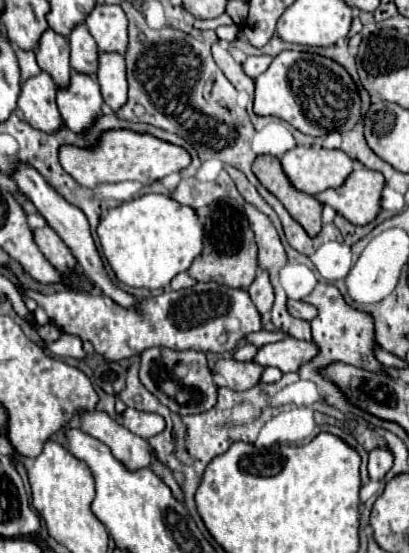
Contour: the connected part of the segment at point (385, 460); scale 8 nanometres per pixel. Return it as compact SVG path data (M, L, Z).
M373 448L369 452L369 476L381 480L393 464L393 452L389 448Z

